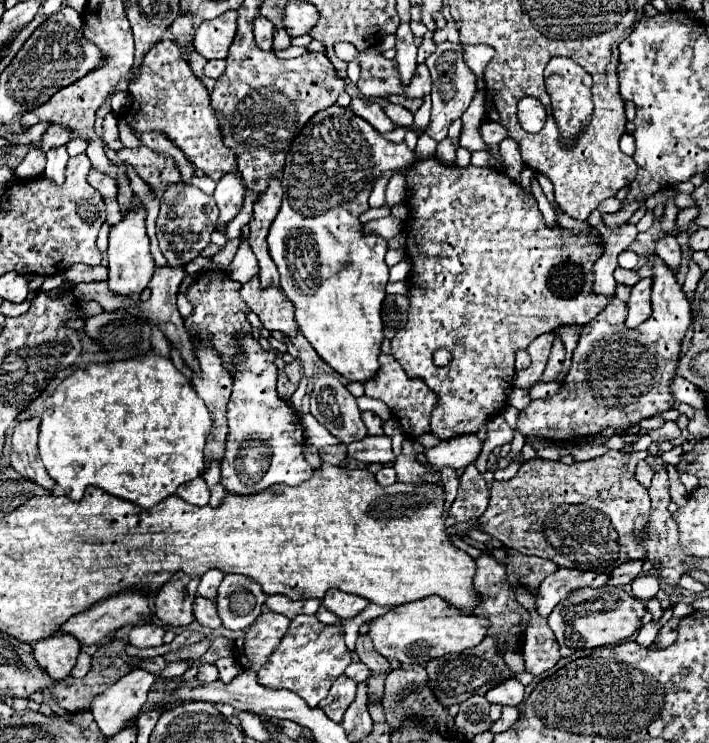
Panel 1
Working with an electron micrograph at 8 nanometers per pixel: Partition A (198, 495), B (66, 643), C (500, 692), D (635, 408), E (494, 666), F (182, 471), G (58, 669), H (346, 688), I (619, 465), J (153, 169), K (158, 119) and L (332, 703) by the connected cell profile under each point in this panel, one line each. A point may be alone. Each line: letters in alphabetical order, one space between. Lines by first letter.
A
B G
C
D
E
F
H L
I
J
K

